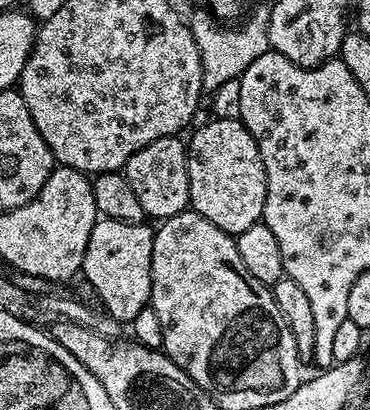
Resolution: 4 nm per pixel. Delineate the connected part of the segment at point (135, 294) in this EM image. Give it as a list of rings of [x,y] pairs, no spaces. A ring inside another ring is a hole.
[[[100,217],[86,246],[82,275],[88,278],[94,294],[100,298],[99,306],[103,308],[109,317],[114,318],[121,325],[131,324],[138,313],[142,313],[144,307],[152,301],[152,250],[154,249],[154,231],[147,222],[127,223],[126,221],[114,221]]]

